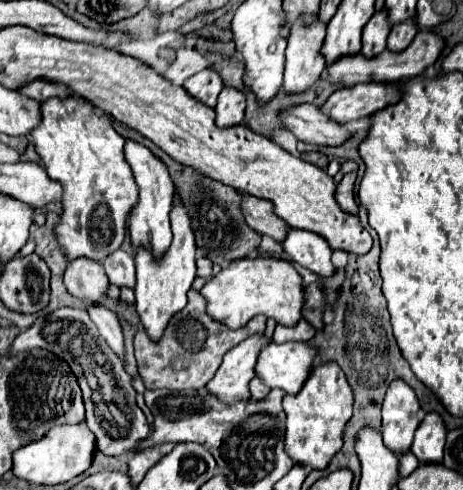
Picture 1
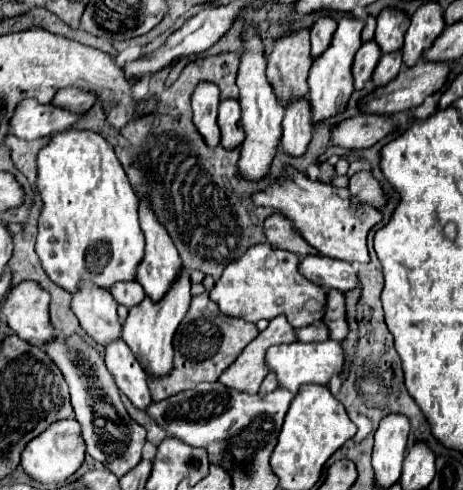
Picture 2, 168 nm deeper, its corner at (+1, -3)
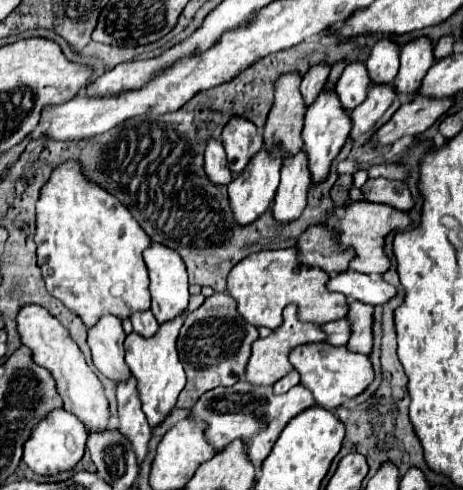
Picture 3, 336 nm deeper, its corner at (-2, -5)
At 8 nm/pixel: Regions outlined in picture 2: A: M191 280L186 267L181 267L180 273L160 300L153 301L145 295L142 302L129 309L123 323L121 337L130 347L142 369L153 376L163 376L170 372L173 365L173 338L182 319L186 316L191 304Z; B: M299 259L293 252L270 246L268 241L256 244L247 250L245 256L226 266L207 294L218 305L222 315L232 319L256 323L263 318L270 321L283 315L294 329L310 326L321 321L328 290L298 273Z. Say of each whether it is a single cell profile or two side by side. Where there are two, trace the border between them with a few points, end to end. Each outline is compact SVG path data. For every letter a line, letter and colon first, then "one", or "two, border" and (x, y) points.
A: one
B: one

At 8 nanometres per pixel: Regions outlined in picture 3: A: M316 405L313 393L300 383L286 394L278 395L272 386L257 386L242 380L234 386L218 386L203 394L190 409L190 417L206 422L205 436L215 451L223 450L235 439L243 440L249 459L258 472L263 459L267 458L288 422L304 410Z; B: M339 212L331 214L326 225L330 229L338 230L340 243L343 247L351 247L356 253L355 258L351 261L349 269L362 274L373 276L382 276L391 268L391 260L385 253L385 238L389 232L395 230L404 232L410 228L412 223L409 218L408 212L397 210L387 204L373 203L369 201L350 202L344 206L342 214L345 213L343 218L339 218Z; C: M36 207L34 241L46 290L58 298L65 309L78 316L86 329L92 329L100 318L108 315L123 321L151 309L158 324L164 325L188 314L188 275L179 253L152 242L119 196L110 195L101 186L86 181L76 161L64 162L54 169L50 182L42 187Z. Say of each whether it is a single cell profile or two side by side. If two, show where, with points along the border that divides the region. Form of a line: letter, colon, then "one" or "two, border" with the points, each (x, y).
A: one
B: one
C: two, border (152, 242), (142, 253), (149, 280), (150, 308)

